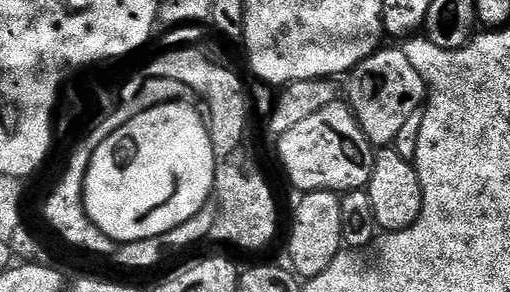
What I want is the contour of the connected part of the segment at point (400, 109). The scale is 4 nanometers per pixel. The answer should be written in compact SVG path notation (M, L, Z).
M400 47L384 48L372 52L348 77L347 103L353 109L353 116L363 134L374 146L392 145L393 139L408 126L413 115L418 115L419 109L427 100L425 80L419 70L415 70L415 66L407 62L404 50Z

